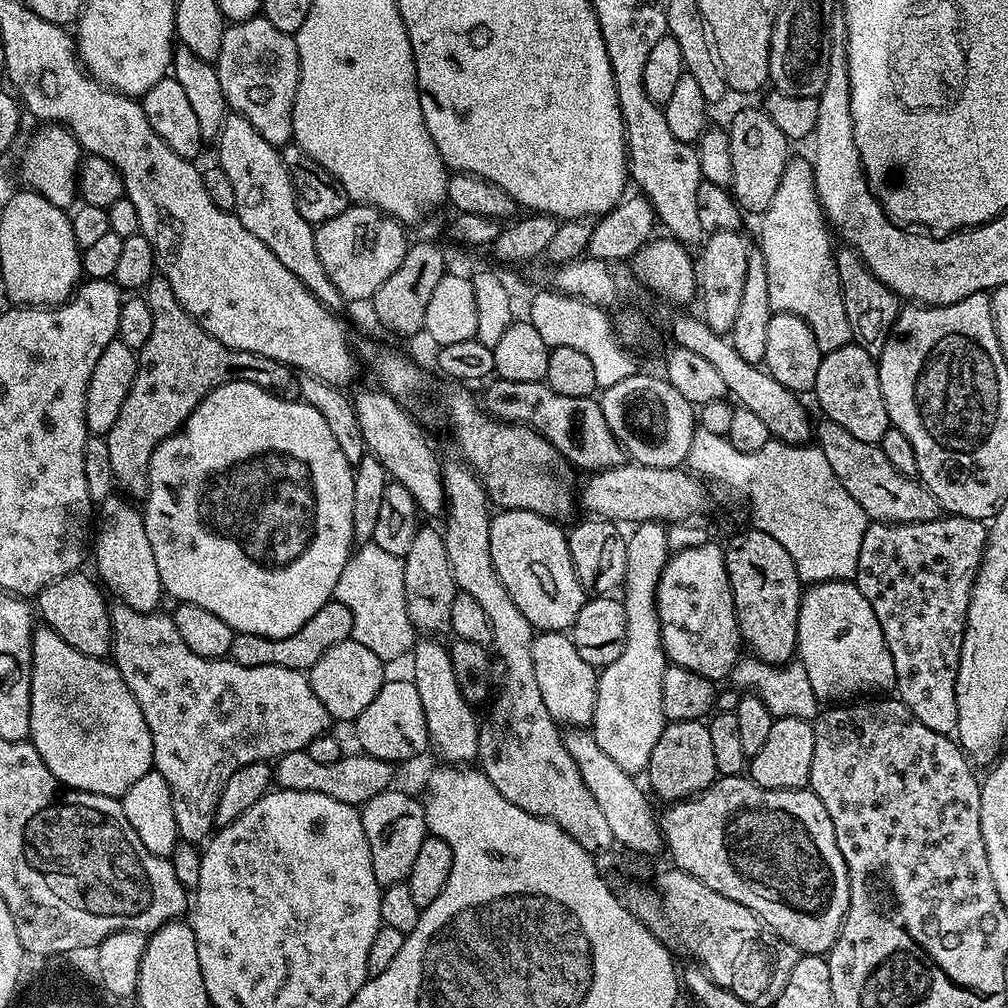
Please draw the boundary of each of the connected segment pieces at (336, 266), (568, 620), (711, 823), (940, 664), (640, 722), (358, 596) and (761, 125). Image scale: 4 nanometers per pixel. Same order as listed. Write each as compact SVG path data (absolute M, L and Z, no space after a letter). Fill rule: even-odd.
M356 204L338 218L330 218L330 222L315 225L316 237L314 246L318 246L318 262L330 276L330 282L338 286L341 297L348 300L371 301L372 295L402 266L402 258L406 258L406 250L410 243L405 225L377 208L369 208L367 204Z
M506 508L497 511L492 516L492 525L490 526L490 558L494 558L494 570L498 570L498 578L502 578L502 586L506 586L506 594L510 594L510 598L514 598L514 606L518 606L518 610L522 610L522 614L526 614L526 622L530 622L533 629L540 632L564 632L571 629L573 622L578 618L578 610L582 610L586 599L586 593L582 585L578 582L578 574L574 570L574 562L570 558L570 546L565 529L559 528L555 519L539 516L525 508Z
M741 774L738 776L720 776L719 778L713 780L712 785L708 788L702 789L697 792L696 795L688 797L687 800L677 800L675 802L669 803L668 808L665 810L664 814L659 817L660 829L663 832L664 842L666 845L666 852L672 855L671 863L675 867L679 868L681 872L690 874L694 878L698 878L702 882L706 882L706 886L710 886L710 890L718 890L718 894L723 894L726 898L730 898L734 902L742 902L742 906L746 906L750 910L754 910L754 914L758 914L764 919L764 923L772 928L780 937L782 937L787 944L794 946L797 953L800 954L824 954L827 953L828 949L831 948L832 943L838 938L840 933L840 927L844 921L844 915L848 909L848 903L850 902L850 882L848 881L848 867L846 862L842 858L842 850L838 850L838 838L834 838L834 822L830 822L830 814L826 814L826 806L822 806L822 802L815 796L815 794L809 790L807 787L802 788L783 788L782 790L774 790L773 788L763 788L758 786L752 781L747 775Z
M944 514L937 520L918 521L914 524L869 523L866 534L862 538L862 550L858 550L858 566L856 567L854 583L858 586L858 590L862 590L866 602L870 602L870 607L874 609L874 618L878 618L878 626L882 626L882 634L886 638L890 658L894 658L895 691L898 693L898 699L912 711L914 718L918 718L918 722L922 722L922 726L930 726L930 730L935 732L952 734L956 730L956 675L958 674L958 662L960 661L964 629L968 627L966 614L970 606L972 587L976 581L976 571L980 568L980 563L984 557L986 545L988 545L988 528L985 521Z
M646 520L627 533L626 574L622 585L628 623L626 642L622 646L622 654L618 654L614 662L599 669L596 677L596 701L590 731L598 745L602 746L602 751L610 754L616 765L631 774L647 773L650 754L654 754L654 746L658 746L658 738L662 738L666 723L662 684L670 661L664 653L656 605L658 582L670 555L668 532L664 528L667 527L661 521Z
M371 542L359 545L348 557L342 574L338 574L334 598L354 614L351 639L362 642L368 650L374 650L380 660L391 662L403 656L405 659L416 647L418 633L408 617L404 561L401 557Z
M763 107L744 108L732 116L732 125L726 128L730 138L730 158L734 162L734 178L730 189L737 204L745 213L764 213L777 193L778 182L790 157L790 141L764 113Z

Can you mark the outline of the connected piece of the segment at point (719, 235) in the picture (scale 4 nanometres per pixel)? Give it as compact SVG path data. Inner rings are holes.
M722 230L721 232L709 232L699 245L698 259L695 261L696 282L698 285L698 304L704 307L702 319L712 332L728 334L734 326L734 318L737 317L738 304L742 297L742 288L746 283L746 254L750 247L750 241L743 236L743 231Z

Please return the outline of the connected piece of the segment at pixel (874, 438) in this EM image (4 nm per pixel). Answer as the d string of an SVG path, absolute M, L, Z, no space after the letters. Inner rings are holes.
M846 344L832 353L821 355L814 396L820 399L820 404L824 407L823 415L827 419L844 426L862 442L879 445L880 439L884 437L880 428L860 428L860 424L868 420L868 416L860 416L860 412L868 412L868 408L876 408L876 404L884 400L877 372L877 357L866 354L866 350L862 350L857 344Z

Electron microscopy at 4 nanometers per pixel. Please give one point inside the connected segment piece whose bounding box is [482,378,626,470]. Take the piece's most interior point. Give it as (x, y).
(576, 427)

